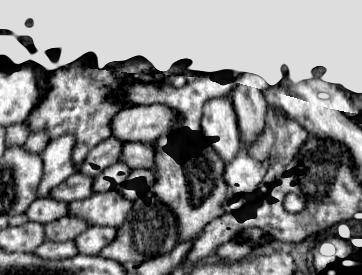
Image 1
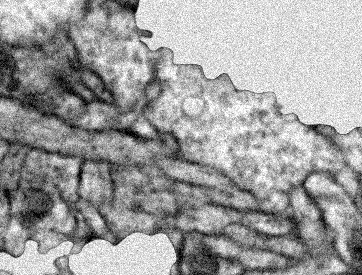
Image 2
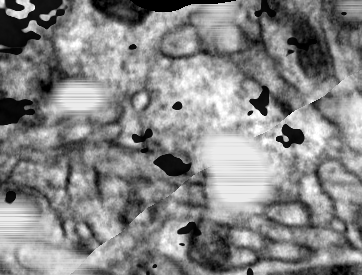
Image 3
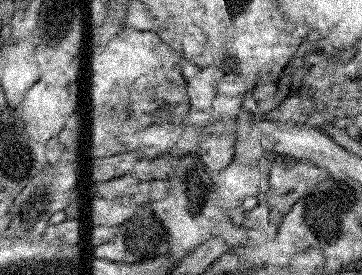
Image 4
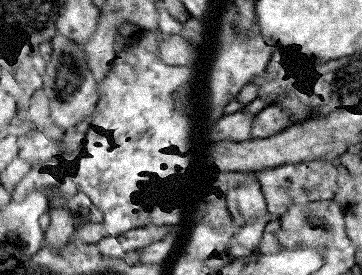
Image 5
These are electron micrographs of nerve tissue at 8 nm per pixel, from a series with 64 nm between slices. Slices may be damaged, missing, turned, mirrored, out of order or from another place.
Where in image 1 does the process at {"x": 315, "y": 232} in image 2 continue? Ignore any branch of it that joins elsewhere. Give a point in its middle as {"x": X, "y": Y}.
{"x": 56, "y": 156}

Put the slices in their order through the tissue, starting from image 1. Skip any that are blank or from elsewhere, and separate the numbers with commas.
1, 4, 3, 2, 5

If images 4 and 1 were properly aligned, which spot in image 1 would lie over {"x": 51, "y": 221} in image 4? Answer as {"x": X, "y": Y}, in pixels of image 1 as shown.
{"x": 14, "y": 222}

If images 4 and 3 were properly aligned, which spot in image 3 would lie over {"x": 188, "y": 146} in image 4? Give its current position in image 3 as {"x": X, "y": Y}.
{"x": 140, "y": 172}

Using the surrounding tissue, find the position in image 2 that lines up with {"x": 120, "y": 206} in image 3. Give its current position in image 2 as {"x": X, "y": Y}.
{"x": 133, "y": 195}

